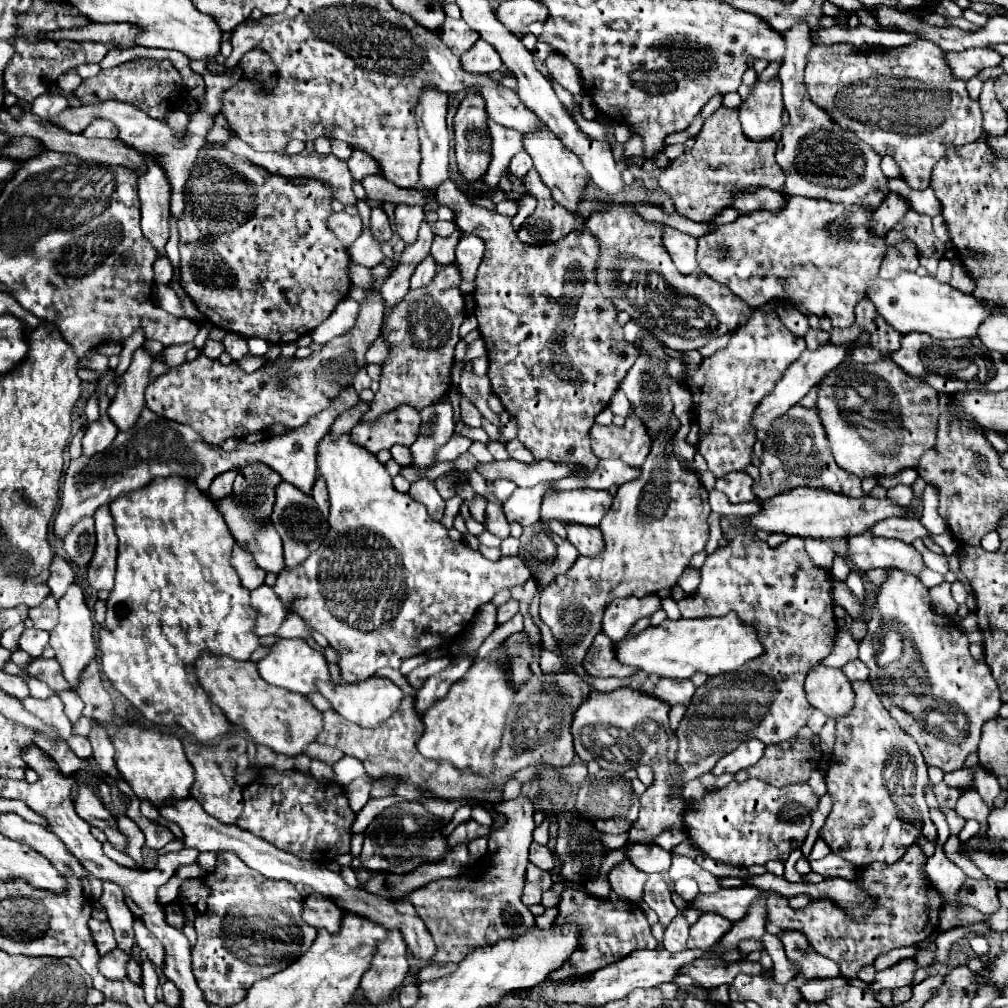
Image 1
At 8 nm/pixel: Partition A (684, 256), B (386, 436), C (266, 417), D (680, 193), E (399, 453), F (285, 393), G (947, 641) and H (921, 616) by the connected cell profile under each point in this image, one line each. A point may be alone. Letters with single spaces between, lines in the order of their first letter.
A
B
C F
D
E
G H

